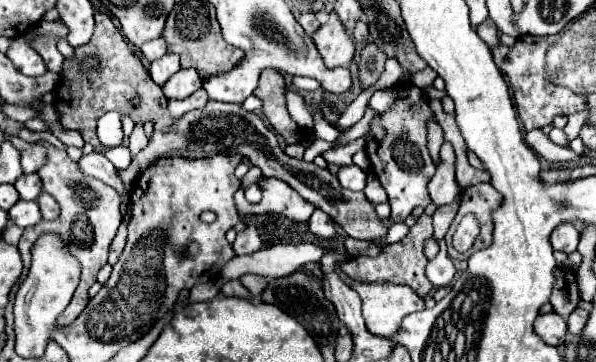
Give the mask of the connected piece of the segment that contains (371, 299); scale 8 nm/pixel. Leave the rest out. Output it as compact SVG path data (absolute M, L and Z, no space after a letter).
M355 282L352 289L362 298L362 316L368 332L376 336L392 336L400 328L404 316L424 310L424 300L410 288L390 282Z

